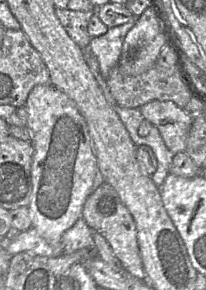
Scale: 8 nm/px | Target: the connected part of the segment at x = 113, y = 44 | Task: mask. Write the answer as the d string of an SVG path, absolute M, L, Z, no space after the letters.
M135 21L108 28L101 36L93 37L83 49L84 58L95 56L102 77L107 80L111 69L118 65L125 36L135 25Z

